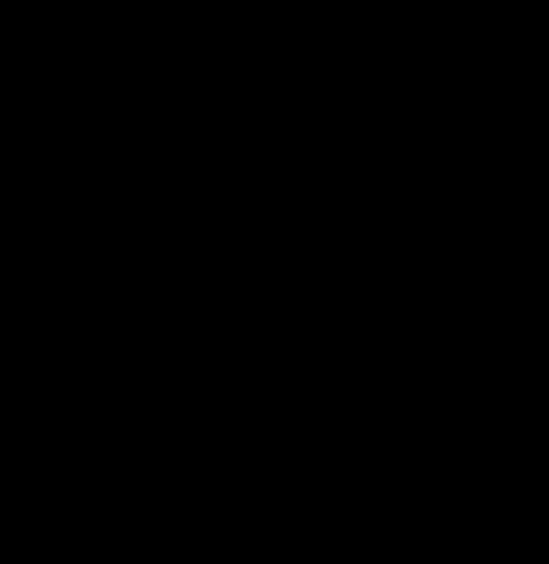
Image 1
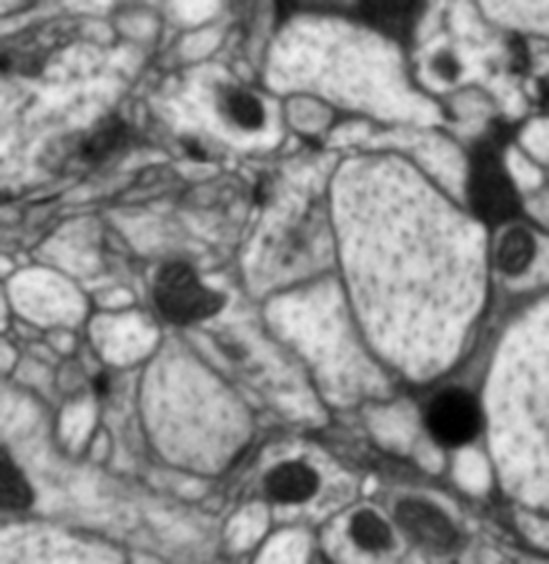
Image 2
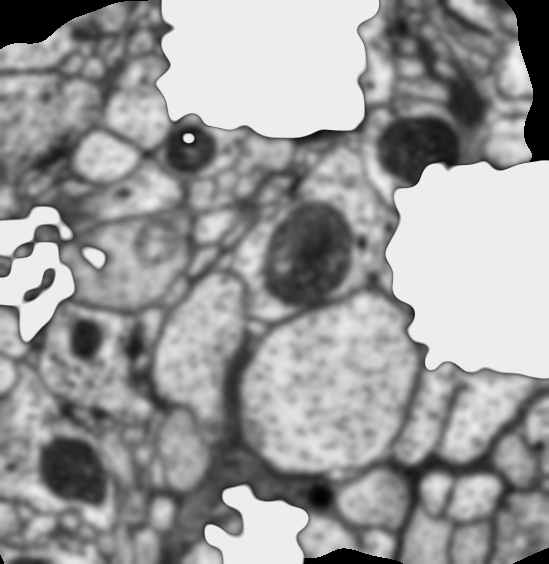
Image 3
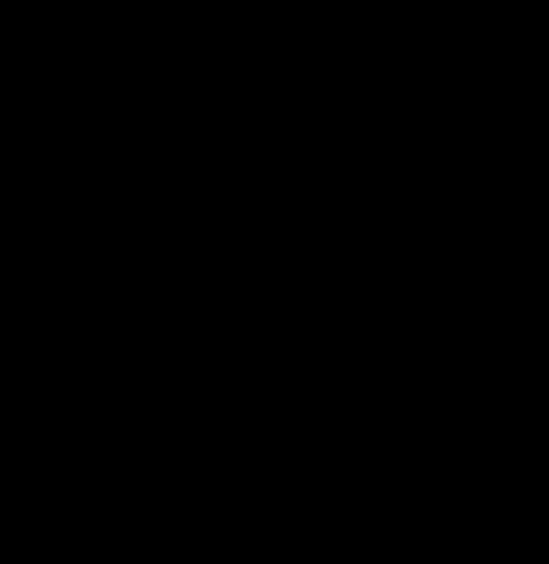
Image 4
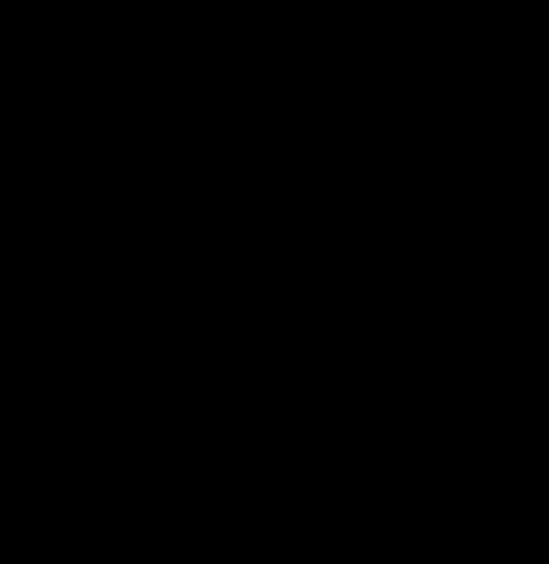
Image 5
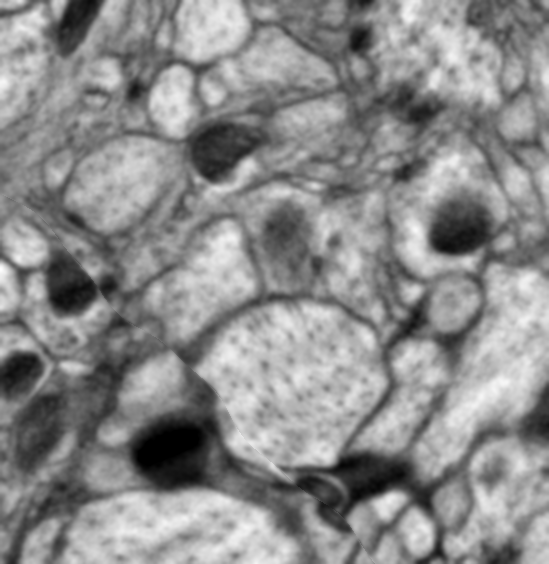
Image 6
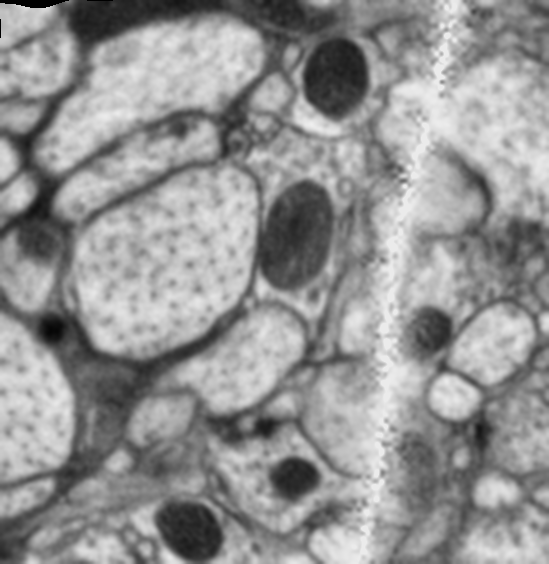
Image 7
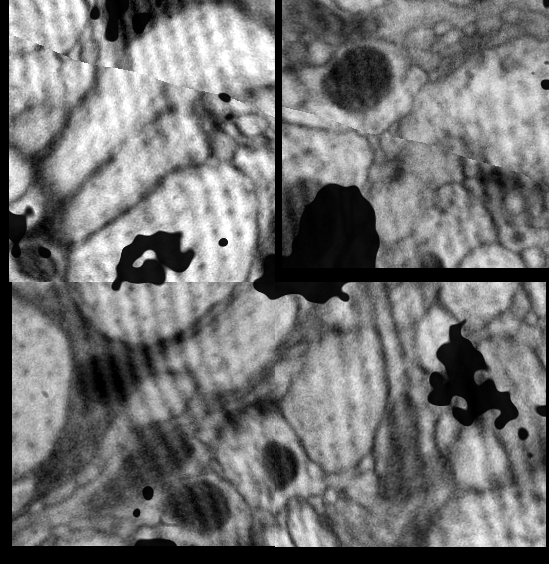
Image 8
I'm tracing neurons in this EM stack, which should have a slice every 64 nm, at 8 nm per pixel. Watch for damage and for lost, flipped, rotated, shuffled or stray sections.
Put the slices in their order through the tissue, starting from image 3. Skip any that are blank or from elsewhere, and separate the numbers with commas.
3, 7, 8, 6, 2

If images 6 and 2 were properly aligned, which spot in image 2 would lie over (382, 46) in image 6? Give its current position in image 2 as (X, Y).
(15, 182)

